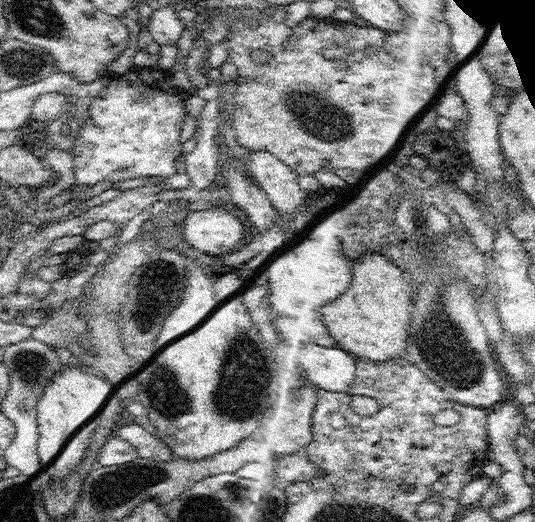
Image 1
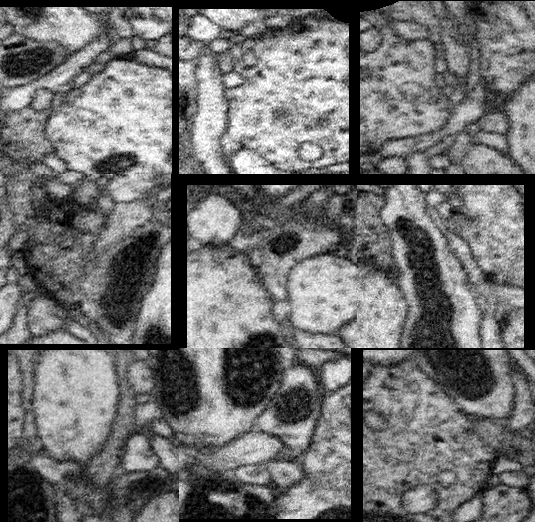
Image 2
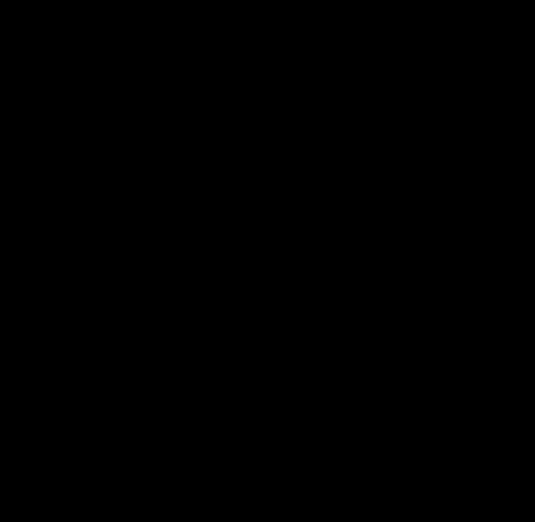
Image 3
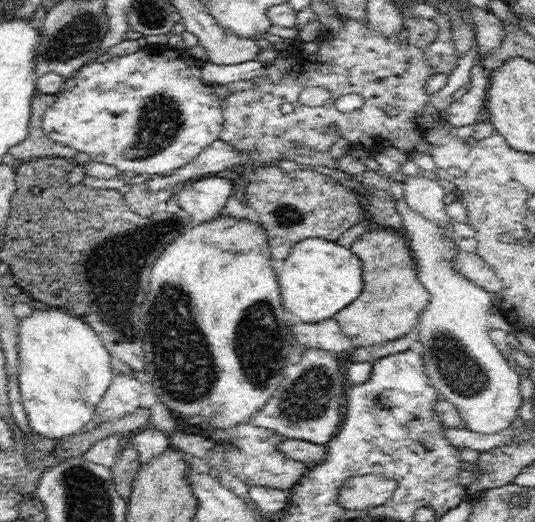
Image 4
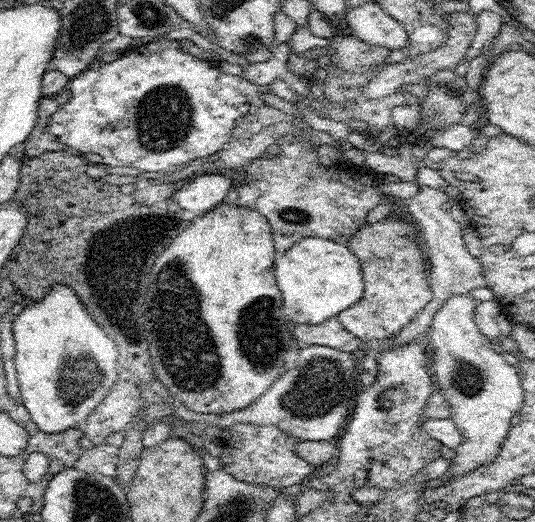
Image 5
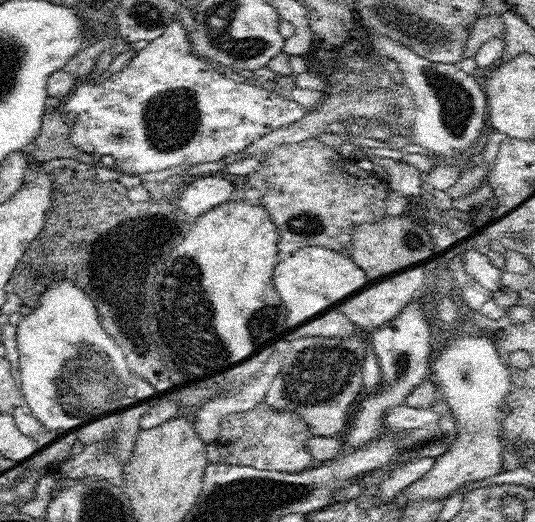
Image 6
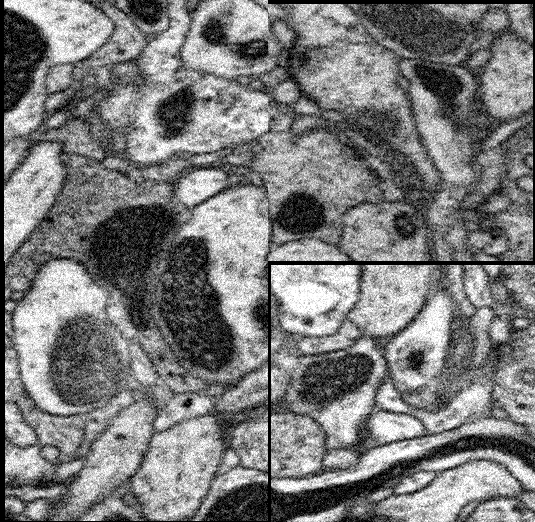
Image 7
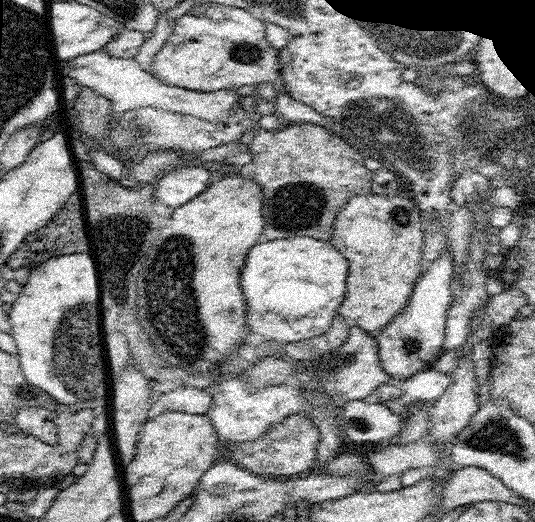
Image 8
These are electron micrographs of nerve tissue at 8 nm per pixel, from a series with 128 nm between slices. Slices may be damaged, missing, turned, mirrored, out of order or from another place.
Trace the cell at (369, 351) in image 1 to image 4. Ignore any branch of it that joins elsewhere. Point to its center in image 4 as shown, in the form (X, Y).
(392, 302)

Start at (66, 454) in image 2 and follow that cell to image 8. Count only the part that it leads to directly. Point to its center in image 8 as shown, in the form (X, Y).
(76, 347)

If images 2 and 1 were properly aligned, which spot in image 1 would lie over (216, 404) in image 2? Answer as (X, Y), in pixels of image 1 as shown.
(214, 404)

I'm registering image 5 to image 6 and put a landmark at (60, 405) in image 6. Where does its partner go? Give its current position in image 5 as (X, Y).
(54, 394)

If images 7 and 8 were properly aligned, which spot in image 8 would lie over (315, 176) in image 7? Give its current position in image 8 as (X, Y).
(310, 173)

